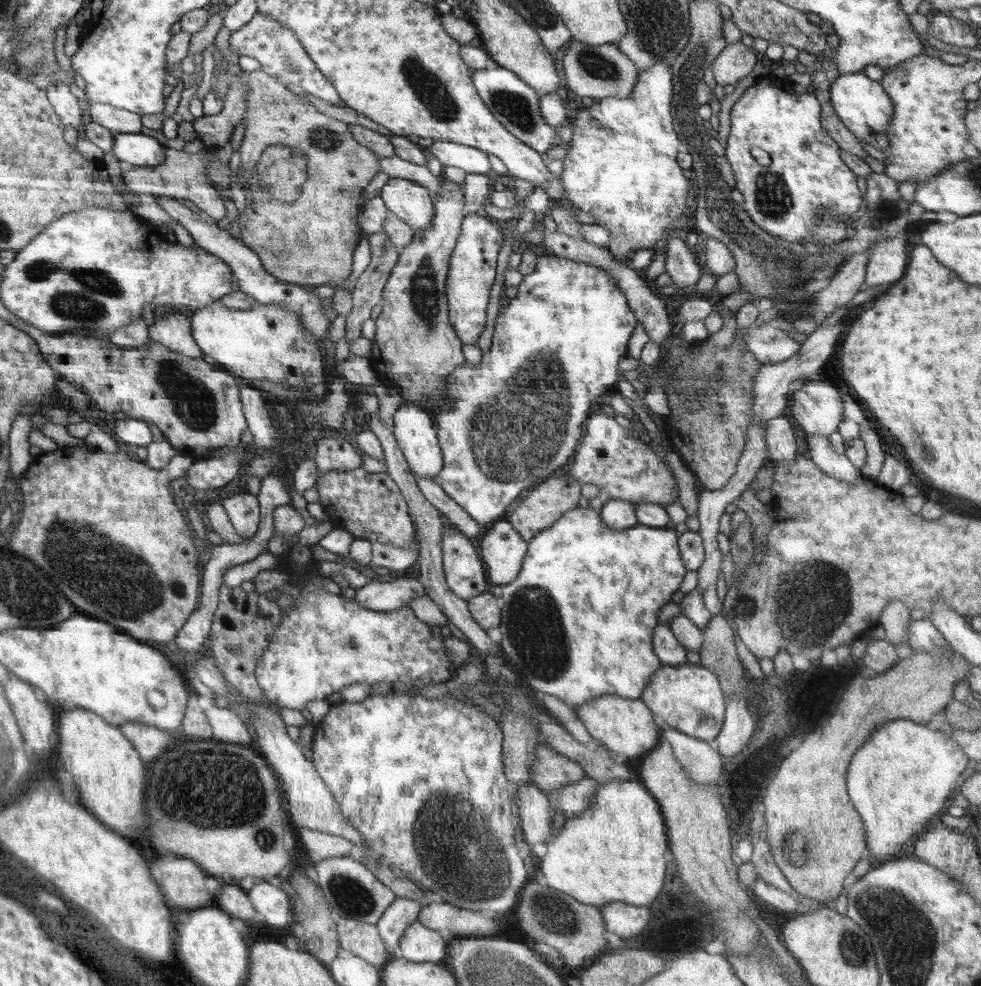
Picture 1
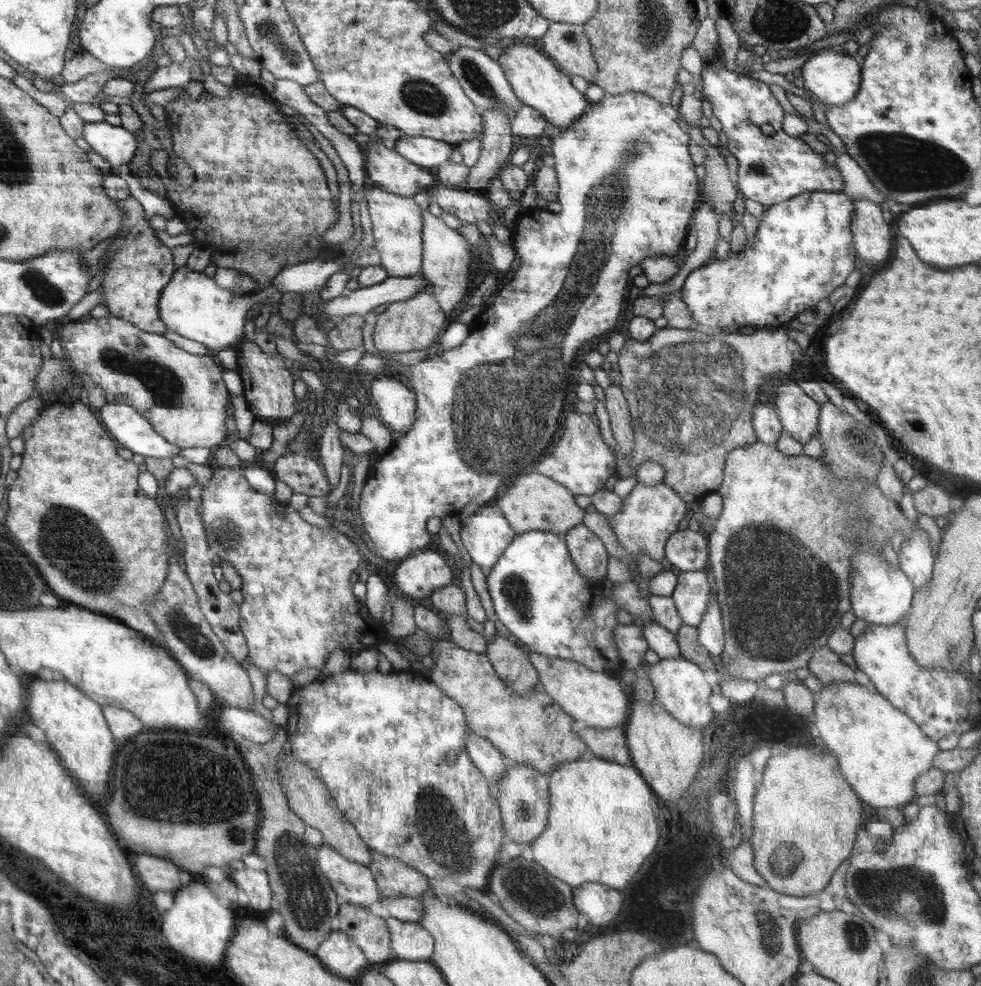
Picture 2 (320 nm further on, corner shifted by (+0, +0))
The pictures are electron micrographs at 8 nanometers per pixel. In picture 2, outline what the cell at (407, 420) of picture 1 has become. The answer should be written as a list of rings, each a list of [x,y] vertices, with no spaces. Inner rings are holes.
[[[388,372],[377,375],[376,379],[370,384],[370,394],[372,394],[373,402],[378,406],[380,420],[385,422],[390,430],[404,434],[416,422],[417,394],[402,382],[398,382],[398,379],[395,380],[394,375]]]

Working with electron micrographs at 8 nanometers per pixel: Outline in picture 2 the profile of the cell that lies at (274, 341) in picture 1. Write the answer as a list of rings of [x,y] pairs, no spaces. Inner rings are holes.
[[[186,265],[177,267],[168,286],[164,288],[160,298],[161,318],[169,331],[194,342],[203,344],[209,353],[234,350],[234,346],[245,340],[245,317],[254,304],[270,303],[272,313],[276,313],[282,295],[274,286],[268,286],[254,295],[240,296],[230,289],[218,286],[214,277],[203,272],[194,272]]]

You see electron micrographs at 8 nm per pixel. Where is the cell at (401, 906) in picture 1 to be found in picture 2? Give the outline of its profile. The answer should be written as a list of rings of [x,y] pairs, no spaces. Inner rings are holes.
[[[377,850],[372,852],[372,863],[367,867],[376,877],[382,897],[420,897],[428,892],[429,877],[425,873],[396,857],[382,856]]]

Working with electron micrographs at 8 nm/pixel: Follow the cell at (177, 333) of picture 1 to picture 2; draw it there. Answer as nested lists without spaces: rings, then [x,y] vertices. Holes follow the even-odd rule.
[[[130,196],[125,200],[118,199],[117,204],[125,212],[121,228],[127,228],[128,232],[108,246],[107,252],[110,252],[111,257],[103,262],[104,276],[99,285],[102,287],[101,304],[108,306],[111,316],[129,321],[145,332],[164,336],[169,328],[162,321],[158,304],[164,288],[168,286],[178,267],[173,260],[172,249],[158,239],[155,230],[146,222],[143,206],[136,198]]]

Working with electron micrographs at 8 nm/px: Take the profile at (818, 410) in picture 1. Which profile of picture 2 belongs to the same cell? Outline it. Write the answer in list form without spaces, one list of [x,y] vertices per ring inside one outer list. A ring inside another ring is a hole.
[[[792,379],[776,386],[774,406],[783,426],[782,432],[806,444],[817,432],[819,402],[810,398]]]

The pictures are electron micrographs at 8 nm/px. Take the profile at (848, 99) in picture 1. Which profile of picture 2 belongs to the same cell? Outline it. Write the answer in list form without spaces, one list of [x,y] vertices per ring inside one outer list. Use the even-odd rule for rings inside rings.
[[[827,42],[818,45],[816,52],[801,67],[804,88],[826,106],[843,105],[857,95],[861,79],[861,64],[853,56],[828,49],[826,44]]]

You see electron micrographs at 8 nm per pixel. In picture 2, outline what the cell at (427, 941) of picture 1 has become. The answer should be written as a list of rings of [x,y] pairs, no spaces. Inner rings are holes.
[[[388,917],[385,921],[388,925],[393,960],[430,960],[435,938],[428,930],[419,923],[394,917]]]

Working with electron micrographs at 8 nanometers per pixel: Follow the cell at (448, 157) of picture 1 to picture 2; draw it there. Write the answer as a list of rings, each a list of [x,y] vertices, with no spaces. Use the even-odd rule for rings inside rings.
[[[401,135],[393,149],[406,160],[428,170],[449,162],[454,145],[430,137]]]

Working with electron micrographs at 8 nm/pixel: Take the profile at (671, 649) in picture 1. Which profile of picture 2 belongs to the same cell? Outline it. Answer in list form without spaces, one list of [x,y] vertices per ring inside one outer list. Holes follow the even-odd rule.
[[[618,624],[614,630],[614,637],[617,650],[621,655],[620,659],[624,661],[624,668],[628,671],[635,670],[640,666],[639,661],[650,656],[642,626]]]

